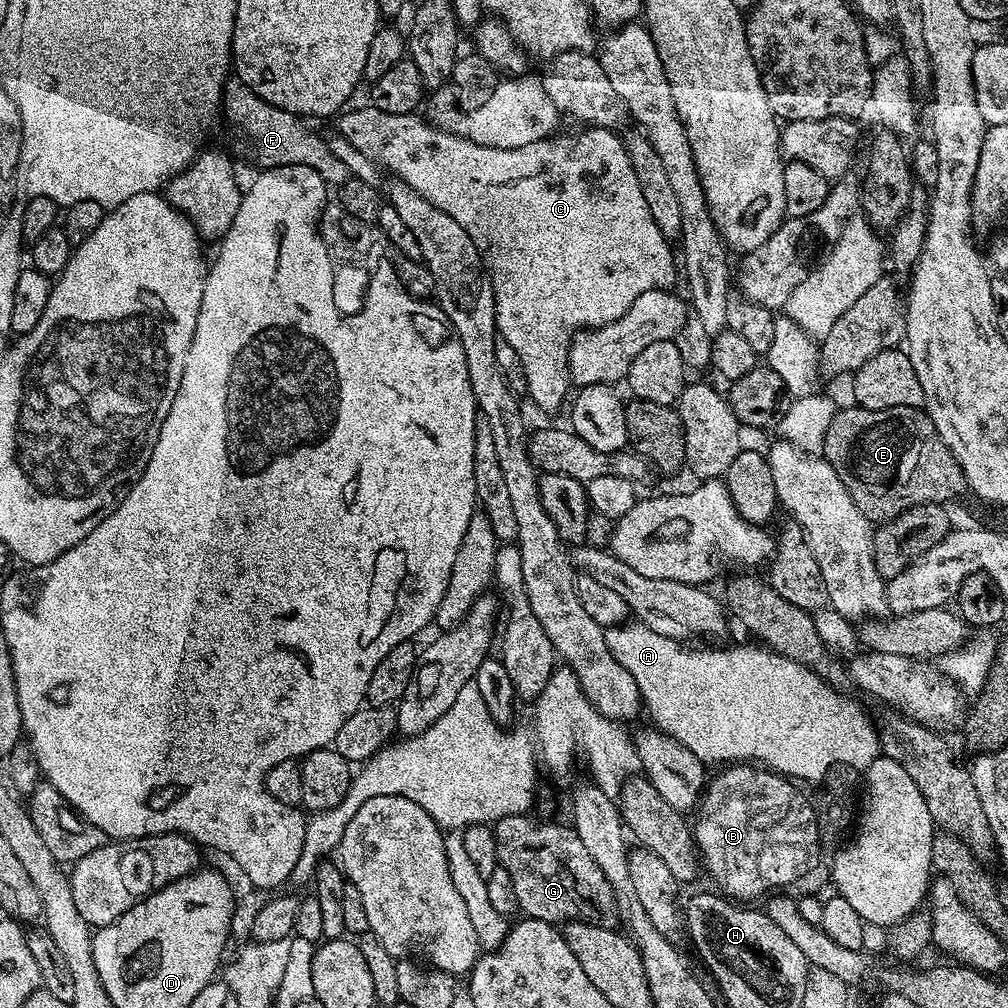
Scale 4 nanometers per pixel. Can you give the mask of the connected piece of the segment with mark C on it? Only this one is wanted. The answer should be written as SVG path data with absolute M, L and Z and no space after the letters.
M371 106L356 108L353 112L345 111L339 117L340 128L338 134L351 145L356 146L362 154L371 156L379 162L387 171L392 171L399 180L406 182L410 190L418 190L422 198L426 198L442 214L450 214L466 234L474 242L485 261L486 271L492 282L494 298L496 299L496 331L499 339L510 342L514 346L518 358L522 362L524 377L528 383L527 395L544 412L556 412L569 399L568 388L570 389L570 377L568 375L568 346L570 334L577 330L589 328L600 328L603 324L614 322L622 318L630 310L634 298L646 294L646 290L663 288L665 290L673 287L676 276L678 280L678 260L672 257L673 245L662 234L652 214L650 206L646 206L646 198L642 198L642 186L638 186L638 178L634 174L634 166L628 157L628 150L623 139L616 137L617 133L611 128L597 128L595 126L585 127L585 132L576 132L573 136L560 136L553 134L545 140L530 142L529 145L520 146L517 149L496 149L490 146L476 145L470 142L467 136L456 136L453 132L446 132L443 128L437 128L423 115L407 112L406 114L394 114L383 112Z

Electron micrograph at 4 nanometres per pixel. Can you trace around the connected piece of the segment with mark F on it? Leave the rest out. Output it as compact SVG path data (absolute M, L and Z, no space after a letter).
M230 76L224 84L221 105L224 118L227 118L241 133L241 154L254 162L258 166L257 169L277 168L284 165L308 165L318 172L325 184L334 188L349 179L348 169L328 150L327 141L309 132L301 117L266 103L235 76Z

